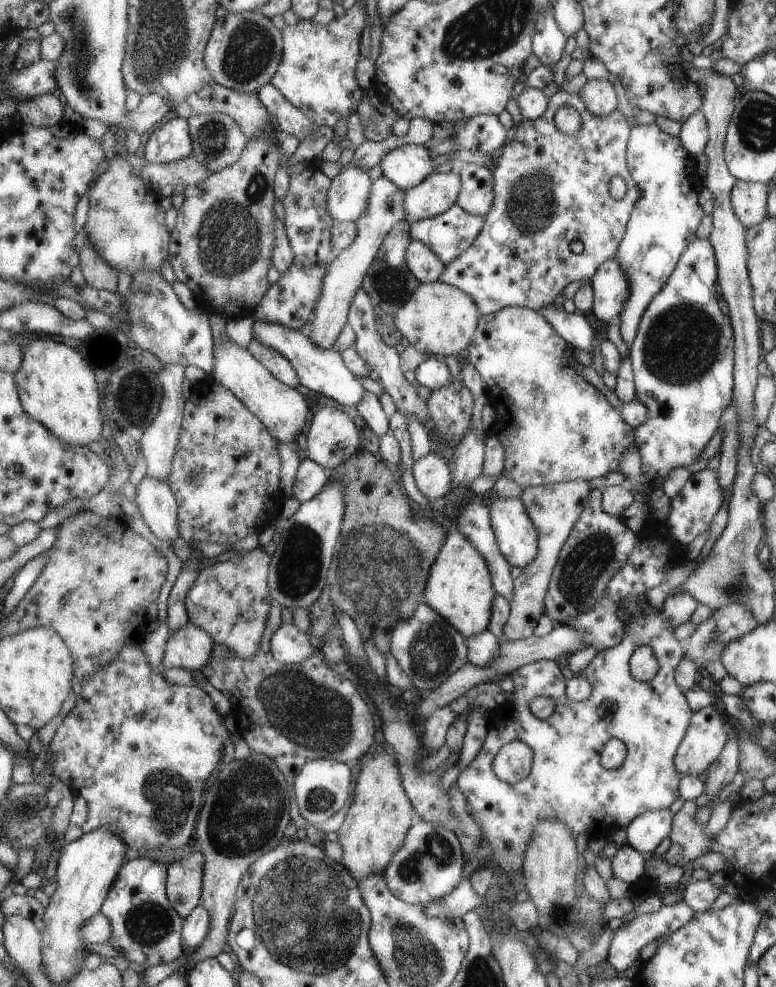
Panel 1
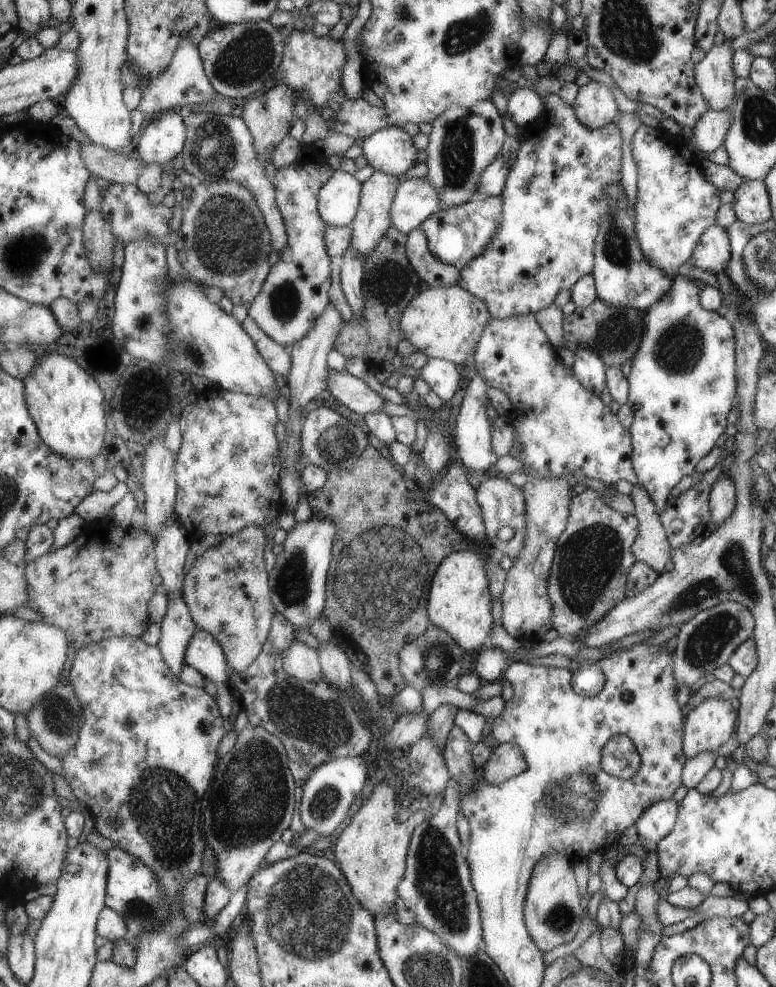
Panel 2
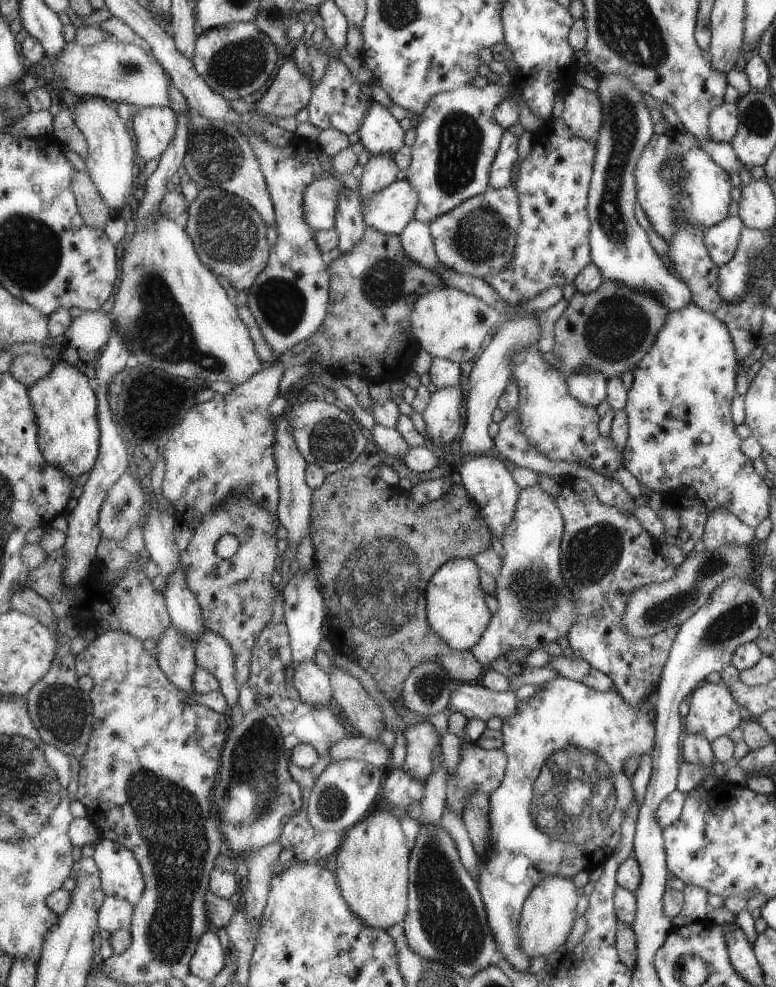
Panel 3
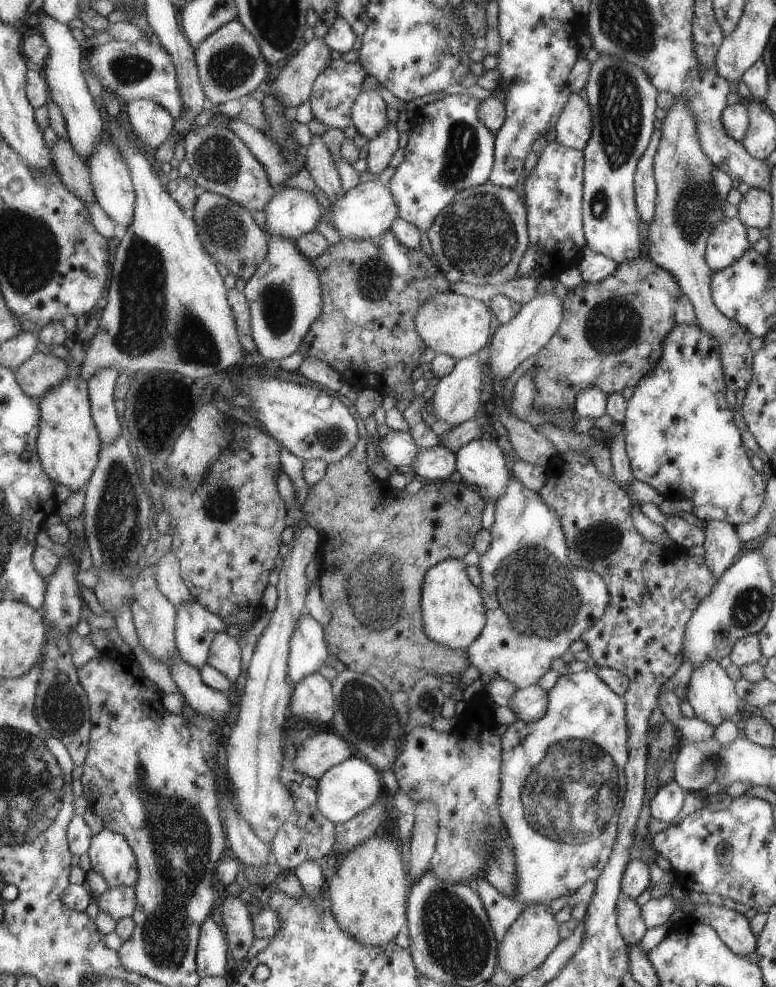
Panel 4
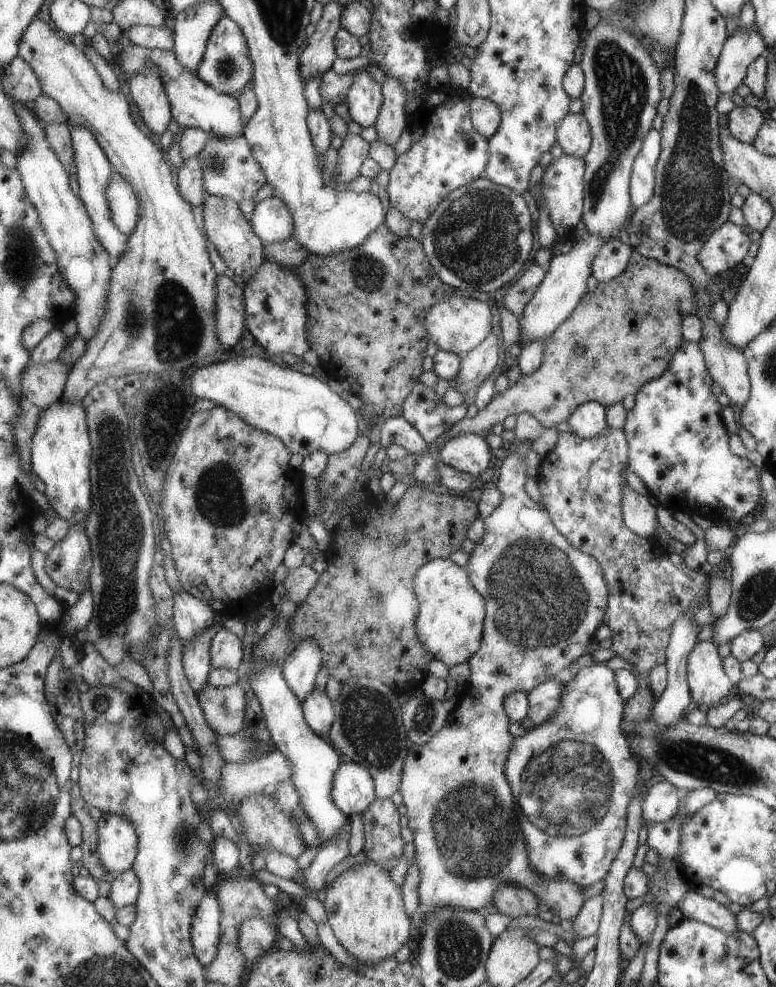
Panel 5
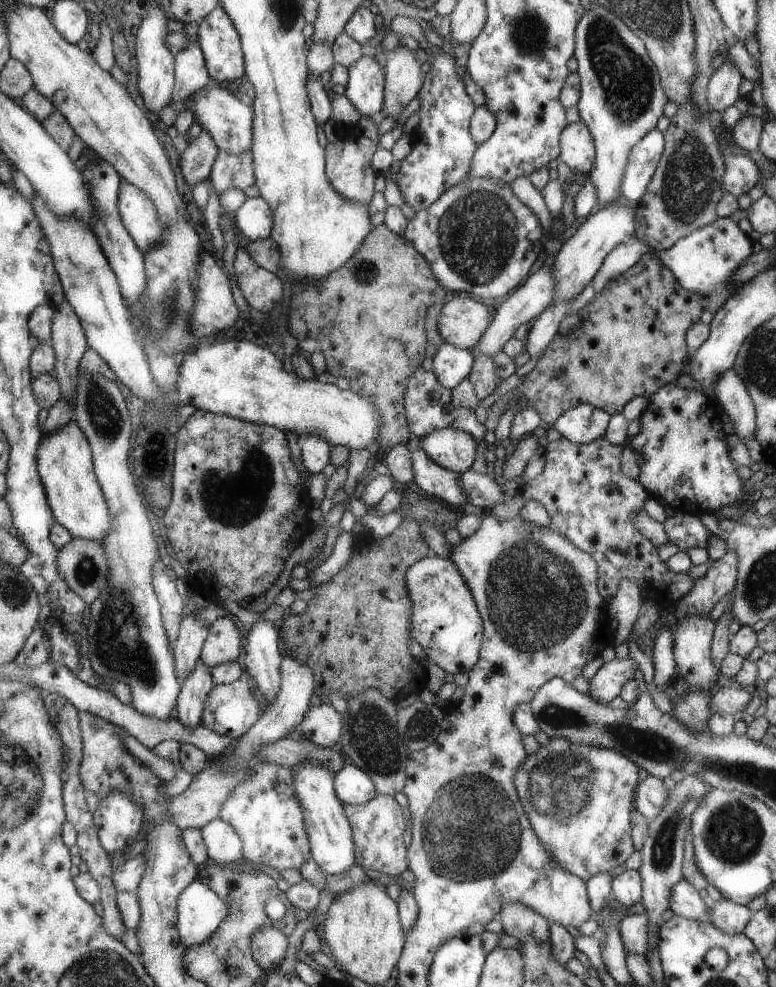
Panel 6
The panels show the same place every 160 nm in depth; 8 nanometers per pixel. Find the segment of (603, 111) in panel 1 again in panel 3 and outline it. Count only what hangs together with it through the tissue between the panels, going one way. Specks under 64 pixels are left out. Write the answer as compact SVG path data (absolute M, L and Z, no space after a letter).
M573 84L565 97L561 118L576 137L595 139L602 124L600 96L595 91Z

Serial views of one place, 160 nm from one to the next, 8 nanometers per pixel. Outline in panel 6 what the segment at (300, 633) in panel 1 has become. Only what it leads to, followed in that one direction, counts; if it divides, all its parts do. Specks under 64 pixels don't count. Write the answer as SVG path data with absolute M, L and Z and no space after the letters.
M321 703L308 710L299 728L310 742L322 747L338 748L344 725L342 715L331 704Z

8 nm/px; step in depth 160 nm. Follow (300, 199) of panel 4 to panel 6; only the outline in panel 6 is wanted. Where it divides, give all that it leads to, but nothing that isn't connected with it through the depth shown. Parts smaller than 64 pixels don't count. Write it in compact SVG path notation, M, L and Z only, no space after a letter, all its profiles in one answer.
M265 197L248 198L235 214L236 226L251 241L268 239L272 236L274 210L272 204Z

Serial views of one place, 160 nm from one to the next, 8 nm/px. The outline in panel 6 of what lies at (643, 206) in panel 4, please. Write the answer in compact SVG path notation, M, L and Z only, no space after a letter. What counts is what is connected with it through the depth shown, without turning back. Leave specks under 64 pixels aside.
M657 129L650 130L632 146L620 184L625 202L636 203L644 196L663 150L664 135Z

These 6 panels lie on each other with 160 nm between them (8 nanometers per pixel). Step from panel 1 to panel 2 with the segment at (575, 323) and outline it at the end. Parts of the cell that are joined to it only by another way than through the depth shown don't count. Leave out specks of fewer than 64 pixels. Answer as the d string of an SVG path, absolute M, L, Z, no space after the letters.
M577 346L574 353L575 362L570 368L573 371L573 378L576 378L585 390L593 394L601 394L605 387L605 367L598 358L598 352L587 346Z

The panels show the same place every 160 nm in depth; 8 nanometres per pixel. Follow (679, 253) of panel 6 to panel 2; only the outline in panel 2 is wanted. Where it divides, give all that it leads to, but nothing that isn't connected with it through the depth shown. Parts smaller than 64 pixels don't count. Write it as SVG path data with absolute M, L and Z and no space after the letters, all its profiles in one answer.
M709 226L701 234L692 252L691 264L705 271L724 270L731 257L727 228Z

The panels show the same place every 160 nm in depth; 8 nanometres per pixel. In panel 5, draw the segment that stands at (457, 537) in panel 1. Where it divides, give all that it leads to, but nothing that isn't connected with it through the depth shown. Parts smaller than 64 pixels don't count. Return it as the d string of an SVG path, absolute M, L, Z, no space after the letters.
M448 557L426 562L416 574L415 580L416 593L420 604L420 616L417 621L417 630L420 639L425 643L425 646L432 652L434 658L436 660L441 660L447 667L466 663L481 648L483 642L485 626L484 622L488 614L488 610L486 609L485 597L480 593L480 590L477 590L477 587L473 584L472 578L469 576L468 571L464 567L459 566L459 564L455 564L455 562L452 562Z

